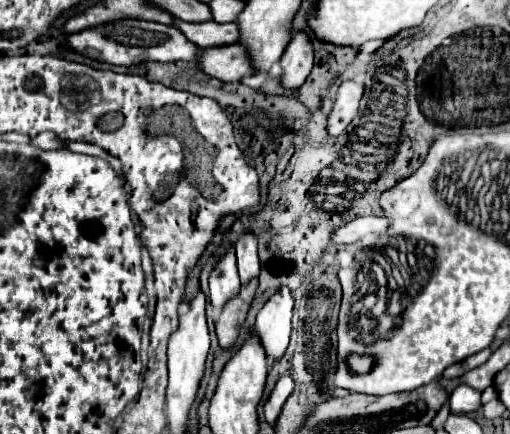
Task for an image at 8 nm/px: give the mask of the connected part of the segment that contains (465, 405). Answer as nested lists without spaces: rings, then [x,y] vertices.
[[[458,384],[450,396],[450,412],[452,414],[466,414],[466,412],[474,412],[482,406],[480,402],[482,392],[466,386],[466,384]]]

